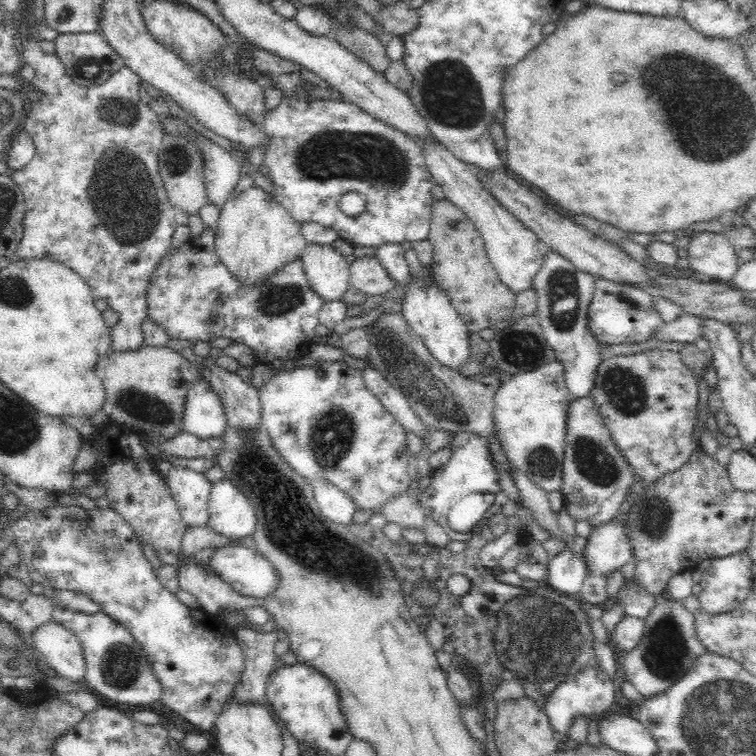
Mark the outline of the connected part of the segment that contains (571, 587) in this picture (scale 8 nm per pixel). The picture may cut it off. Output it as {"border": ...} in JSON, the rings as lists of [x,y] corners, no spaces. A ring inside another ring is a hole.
{"border":[[[568,549],[551,557],[547,569],[549,586],[569,596],[578,596],[586,578],[585,557],[580,557]]]}

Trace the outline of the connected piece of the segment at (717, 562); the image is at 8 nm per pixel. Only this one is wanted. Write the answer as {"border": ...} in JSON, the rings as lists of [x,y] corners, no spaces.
{"border":[[[746,551],[714,558],[701,574],[700,610],[721,615],[738,608],[748,596],[753,576]]]}

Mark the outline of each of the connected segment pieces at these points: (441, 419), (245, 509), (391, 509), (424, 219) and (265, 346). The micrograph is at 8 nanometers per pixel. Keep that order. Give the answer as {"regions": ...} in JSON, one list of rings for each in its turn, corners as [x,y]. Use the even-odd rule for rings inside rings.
{"regions":[[[[382,310],[380,317],[377,317],[374,323],[364,327],[368,334],[368,354],[366,360],[370,368],[378,370],[384,375],[384,379],[393,387],[401,390],[404,397],[407,398],[409,405],[418,415],[418,418],[425,423],[431,430],[449,430],[457,433],[458,431],[474,433],[480,437],[484,437],[486,442],[492,438],[499,441],[496,425],[493,419],[494,397],[496,392],[495,386],[486,386],[479,384],[462,375],[454,369],[448,369],[444,365],[440,365],[432,355],[428,352],[428,347],[421,341],[420,336],[417,336],[412,328],[408,325],[402,313],[392,314]]],[[[225,474],[212,483],[208,514],[209,527],[228,538],[244,538],[256,530],[254,505]]],[[[402,493],[392,497],[380,512],[387,522],[394,522],[401,528],[414,528],[424,533],[427,516],[420,508],[419,501]]],[[[302,78],[294,91],[290,92],[290,94],[284,94],[280,104],[273,110],[264,114],[262,130],[268,135],[268,143],[265,155],[263,156],[263,164],[269,168],[269,175],[272,177],[272,182],[274,183],[275,200],[283,206],[288,212],[288,215],[293,220],[296,220],[296,222],[302,223],[311,221],[320,224],[325,228],[334,230],[339,234],[340,239],[351,242],[351,244],[354,244],[358,248],[374,247],[376,249],[388,244],[402,244],[408,241],[412,243],[414,241],[426,240],[431,228],[431,206],[435,202],[435,198],[432,197],[431,194],[432,187],[435,186],[435,181],[425,161],[422,147],[416,140],[412,139],[412,137],[408,137],[408,135],[386,126],[383,122],[380,122],[380,120],[362,110],[358,105],[347,103],[345,100],[340,102],[312,97],[312,88],[315,86],[318,85],[307,82]],[[346,192],[358,192],[360,196],[366,200],[367,208],[362,214],[358,214],[357,217],[348,217],[340,211],[339,201]]],[[[205,228],[204,232],[202,232],[202,236],[198,236],[198,238],[190,237],[183,246],[180,246],[178,250],[169,250],[166,258],[158,265],[156,271],[151,276],[151,283],[149,284],[147,290],[147,303],[148,303],[148,319],[152,320],[156,325],[162,327],[162,329],[166,330],[166,333],[169,335],[171,339],[174,340],[187,340],[193,342],[194,344],[200,341],[212,341],[217,338],[229,339],[230,342],[234,344],[244,344],[248,346],[248,348],[254,350],[256,352],[256,358],[258,363],[264,363],[270,366],[270,362],[274,359],[293,359],[298,356],[303,356],[307,354],[309,347],[314,343],[315,338],[315,330],[319,325],[319,312],[322,308],[324,299],[318,297],[312,289],[308,286],[308,281],[306,281],[306,277],[303,270],[303,263],[301,260],[294,260],[294,262],[290,262],[290,264],[284,266],[284,270],[279,273],[274,273],[272,277],[270,277],[267,281],[260,283],[259,285],[240,285],[232,275],[228,274],[228,268],[224,266],[224,264],[220,263],[218,258],[218,254],[215,250],[215,228]],[[214,317],[216,319],[216,324],[211,326],[211,324],[207,324],[207,321]]]]}

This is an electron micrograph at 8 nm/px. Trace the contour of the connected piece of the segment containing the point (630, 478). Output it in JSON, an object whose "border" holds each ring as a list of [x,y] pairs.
{"border":[[[592,397],[573,399],[568,407],[567,433],[560,490],[563,507],[575,522],[585,520],[592,526],[614,520],[627,494],[635,485],[634,469],[626,461]]]}

